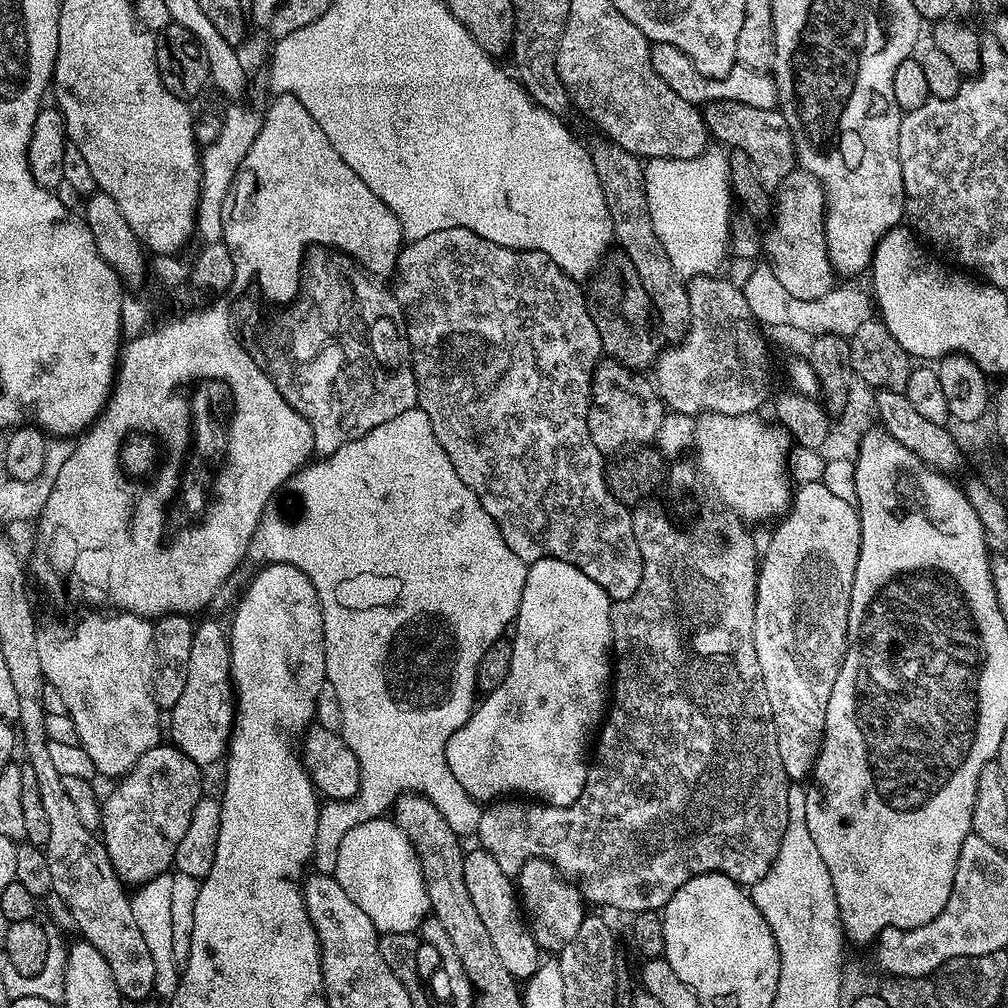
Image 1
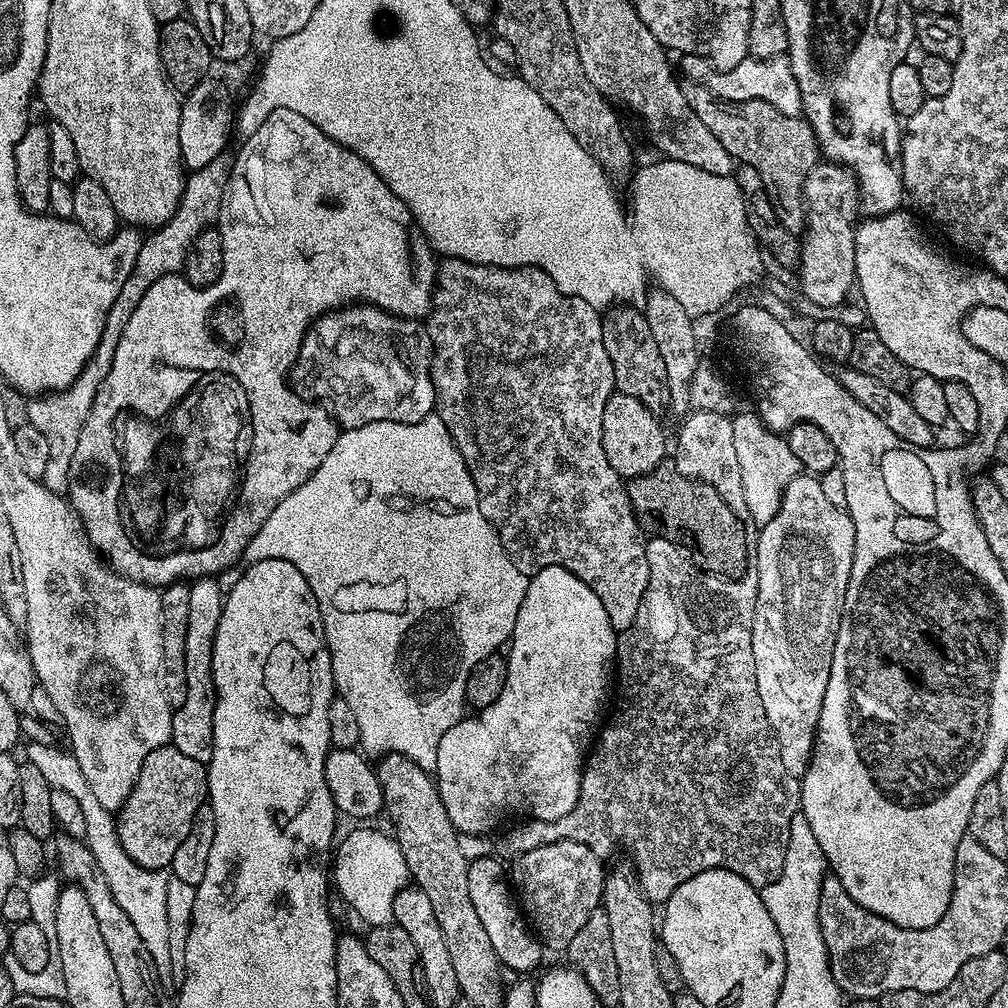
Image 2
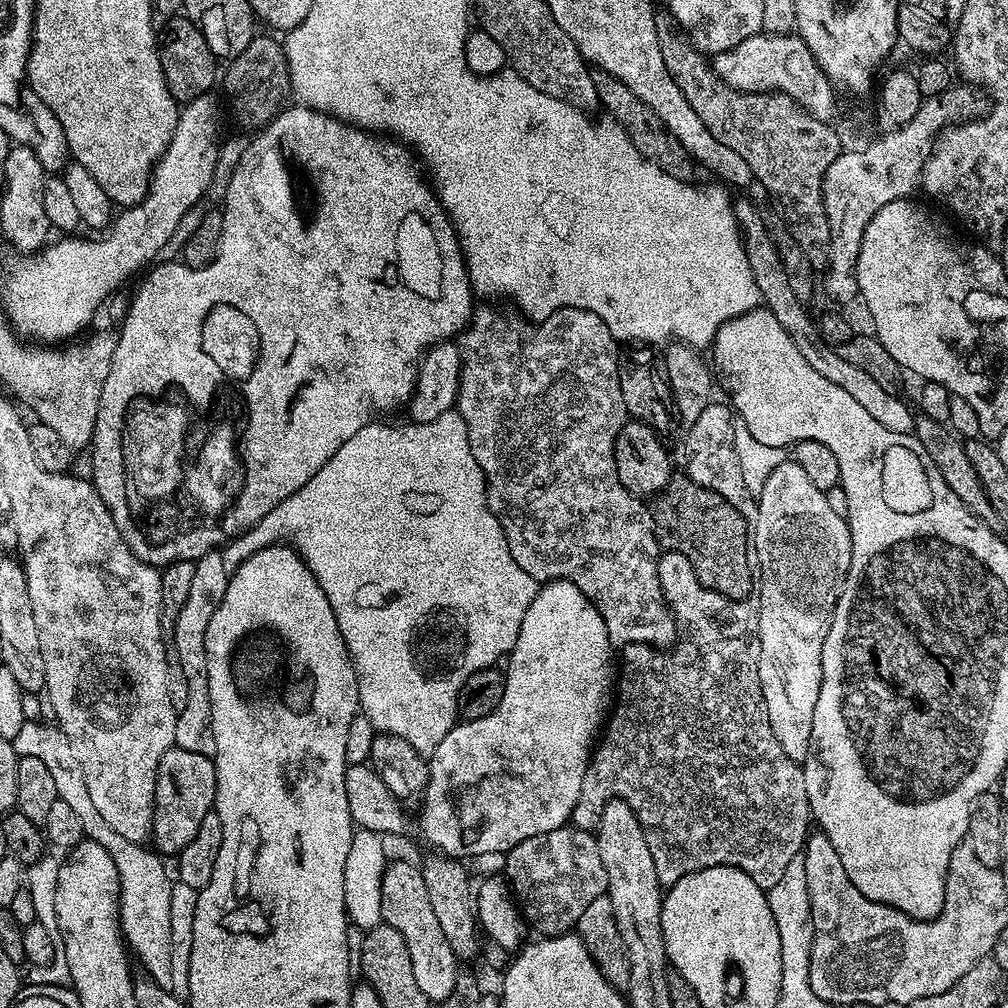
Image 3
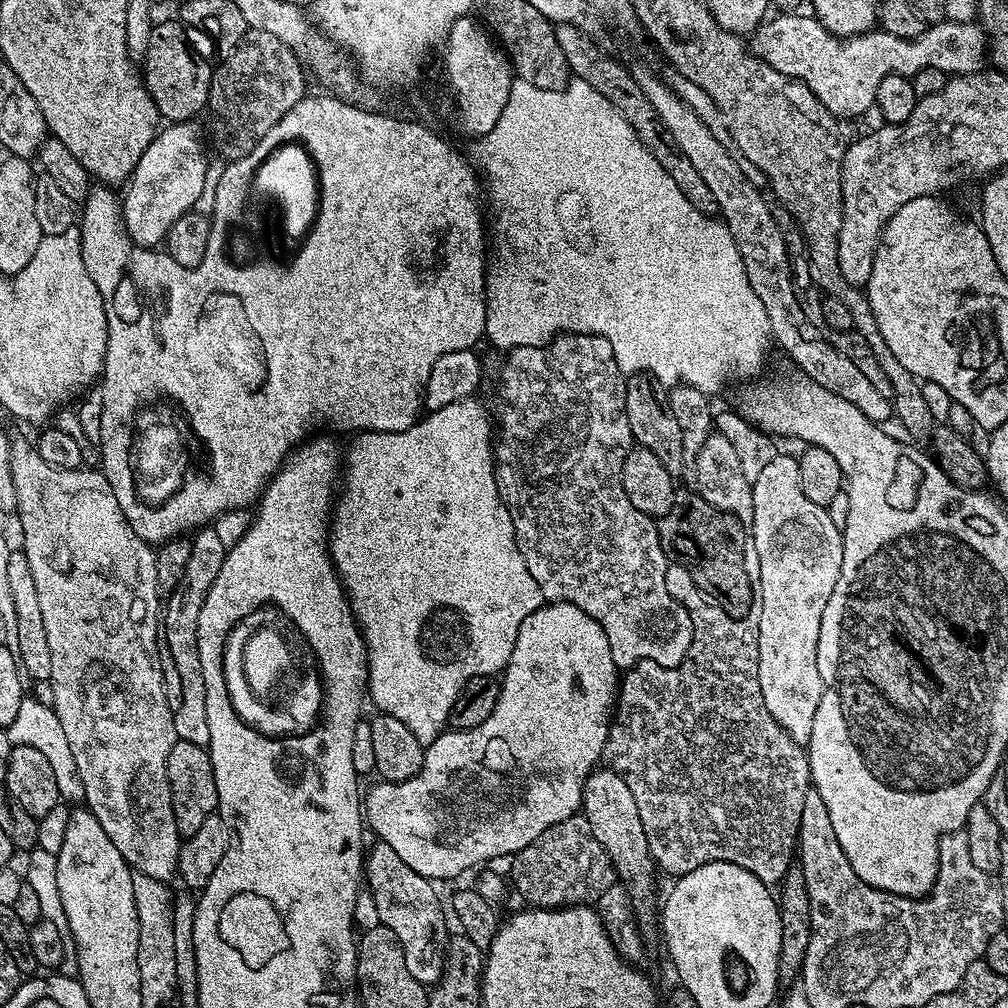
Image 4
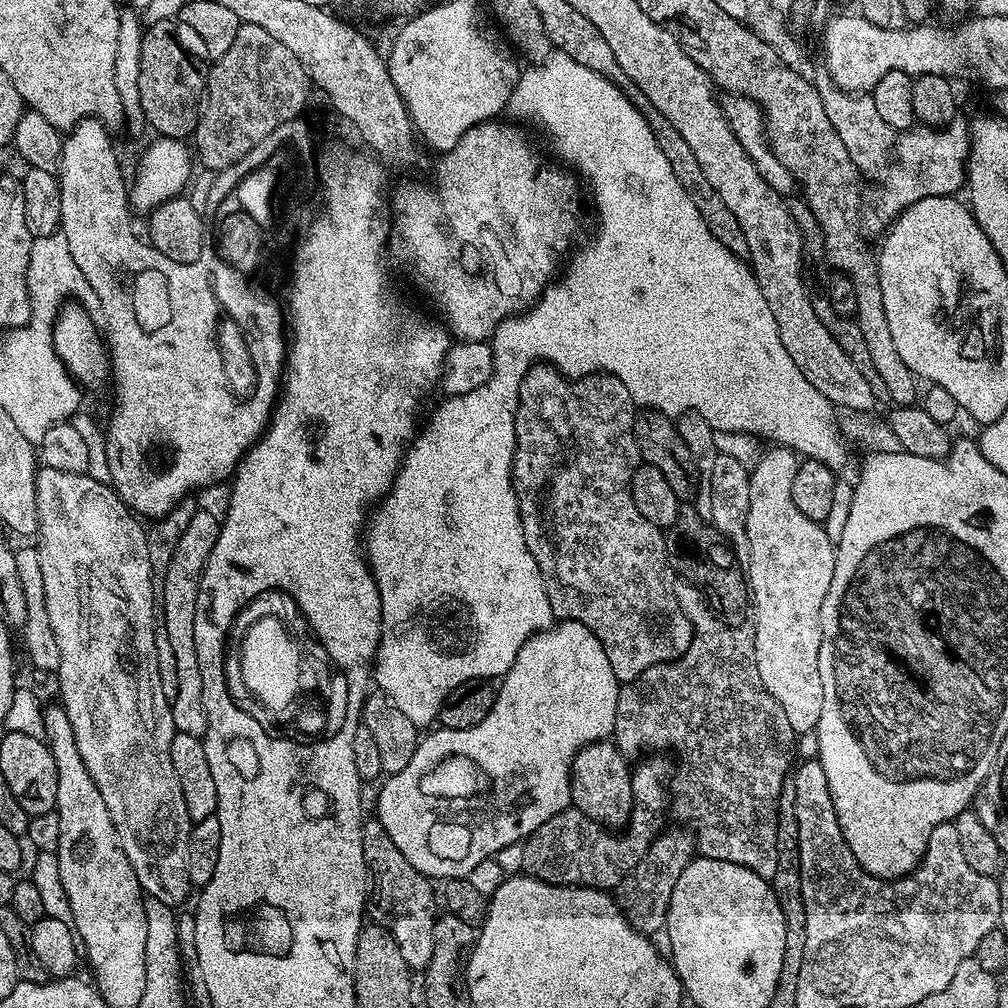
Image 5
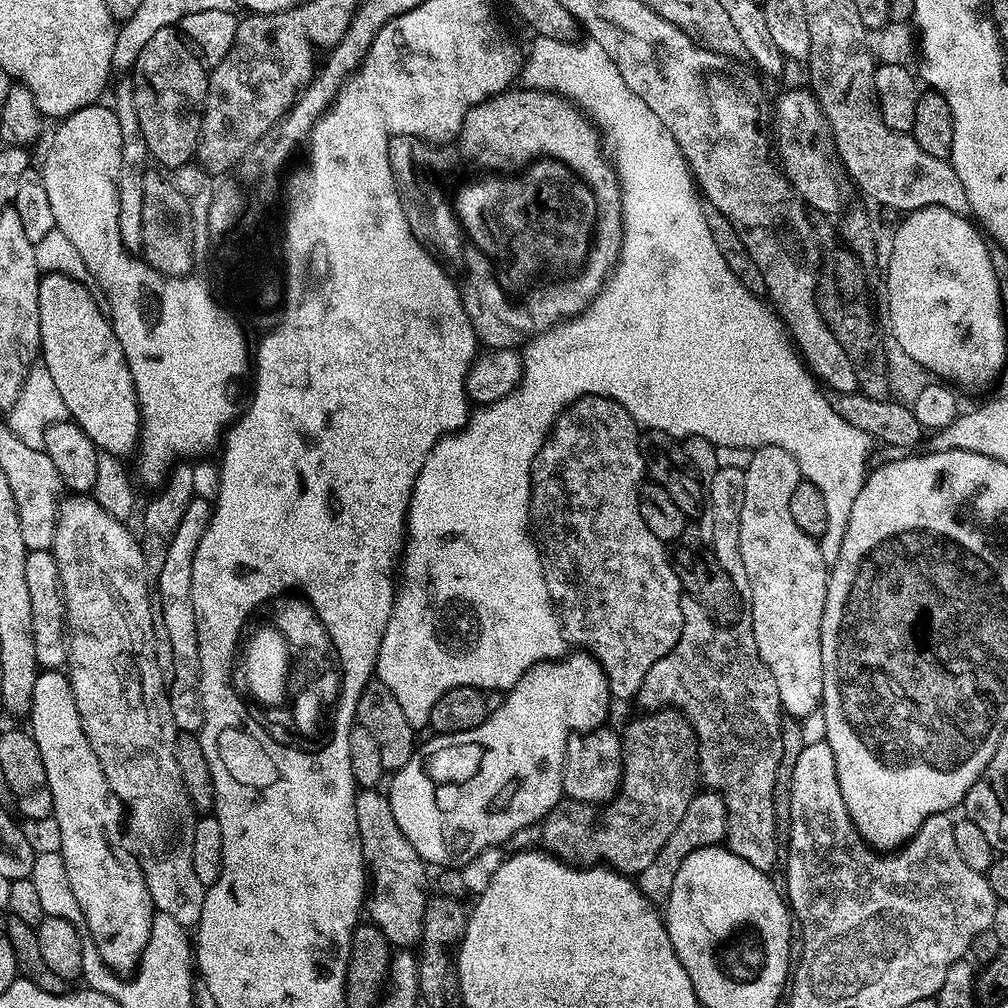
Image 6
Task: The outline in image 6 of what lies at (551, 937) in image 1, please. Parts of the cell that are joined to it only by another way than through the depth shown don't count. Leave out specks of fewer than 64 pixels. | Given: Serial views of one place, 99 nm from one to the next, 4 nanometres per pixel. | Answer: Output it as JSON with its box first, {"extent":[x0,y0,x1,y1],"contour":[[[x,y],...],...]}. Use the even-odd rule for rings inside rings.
{"extent":[541,706,698,878],"contour":[[[665,706],[636,716],[622,731],[620,745],[624,751],[624,765],[620,788],[611,800],[592,804],[588,800],[561,799],[544,817],[541,828],[542,844],[558,860],[573,866],[607,866],[629,878],[639,877],[658,850],[666,846],[666,838],[674,834],[686,806],[690,806],[698,791],[698,744],[696,731],[683,712]]]}

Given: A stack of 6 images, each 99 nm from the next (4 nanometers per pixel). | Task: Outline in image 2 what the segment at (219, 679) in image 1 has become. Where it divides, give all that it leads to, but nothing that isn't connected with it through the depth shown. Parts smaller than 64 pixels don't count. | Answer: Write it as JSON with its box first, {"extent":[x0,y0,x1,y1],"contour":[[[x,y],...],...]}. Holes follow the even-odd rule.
{"extent":[171,578,225,765],"contour":[[[197,578],[191,581],[190,598],[190,622],[186,622],[186,702],[175,709],[172,713],[172,738],[171,747],[182,750],[182,754],[187,754],[189,758],[194,758],[198,762],[207,765],[212,759],[214,750],[214,706],[216,705],[216,687],[212,681],[212,643],[214,634],[218,634],[218,618],[222,618],[224,609],[225,589],[221,588],[219,579]]]}

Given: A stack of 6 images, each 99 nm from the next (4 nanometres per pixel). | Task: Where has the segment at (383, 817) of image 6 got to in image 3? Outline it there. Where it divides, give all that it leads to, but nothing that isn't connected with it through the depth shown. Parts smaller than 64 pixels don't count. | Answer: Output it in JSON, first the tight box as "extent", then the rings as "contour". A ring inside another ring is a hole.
{"extent":[382,860,460,1004],"contour":[[[396,860],[385,867],[382,878],[382,914],[383,923],[394,926],[394,930],[406,938],[414,978],[417,979],[422,994],[434,1004],[444,1001],[453,993],[460,971],[460,960],[454,950],[450,950],[446,934],[442,934],[442,922],[438,922],[438,917],[434,914],[430,894],[426,894],[423,871],[417,865],[415,868],[408,860]]]}

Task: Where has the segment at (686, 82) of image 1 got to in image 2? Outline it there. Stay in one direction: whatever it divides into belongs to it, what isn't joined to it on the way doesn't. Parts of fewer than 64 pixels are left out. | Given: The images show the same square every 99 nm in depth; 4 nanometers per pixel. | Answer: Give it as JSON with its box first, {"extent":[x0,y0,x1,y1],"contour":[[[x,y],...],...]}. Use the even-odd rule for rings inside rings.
{"extent":[679,54,803,116],"contour":[[[684,54],[679,57],[679,60],[679,71],[681,73],[684,71],[683,75],[687,79],[692,80],[696,84],[706,86],[724,100],[733,100],[734,102],[765,100],[766,102],[770,102],[770,106],[782,110],[782,114],[800,116],[803,113],[802,94],[794,76],[794,70],[784,56],[775,56],[769,60],[749,58],[738,62],[738,66],[734,66],[725,72],[709,64],[704,56],[689,56]]]}

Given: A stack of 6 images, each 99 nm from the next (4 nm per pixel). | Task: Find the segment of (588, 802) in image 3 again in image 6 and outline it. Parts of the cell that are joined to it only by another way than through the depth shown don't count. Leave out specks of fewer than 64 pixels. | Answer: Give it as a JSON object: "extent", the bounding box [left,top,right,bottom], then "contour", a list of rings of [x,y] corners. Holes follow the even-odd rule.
{"extent":[638,595,782,873],"contour":[[[681,595],[680,605],[682,606],[682,614],[684,615],[684,625],[682,626],[682,634],[678,638],[678,642],[670,650],[670,654],[666,654],[658,662],[654,662],[654,666],[650,666],[650,670],[646,674],[646,678],[642,682],[638,693],[638,700],[645,705],[645,709],[652,710],[671,706],[684,713],[688,717],[692,728],[696,731],[696,743],[698,744],[698,776],[701,781],[704,780],[709,789],[719,792],[724,805],[728,811],[728,834],[726,837],[726,846],[734,854],[738,854],[738,858],[746,858],[746,862],[750,862],[750,866],[758,866],[758,870],[766,873],[773,871],[772,867],[778,864],[776,859],[776,840],[775,840],[775,816],[774,816],[774,782],[776,780],[776,771],[780,755],[782,754],[782,734],[780,733],[780,721],[782,719],[782,709],[780,707],[780,699],[778,698],[778,686],[774,686],[774,674],[770,674],[770,670],[762,662],[762,658],[756,649],[756,643],[750,638],[739,640],[735,636],[731,627],[723,624],[717,624],[715,620],[709,616],[701,604],[698,603],[693,596]]]}

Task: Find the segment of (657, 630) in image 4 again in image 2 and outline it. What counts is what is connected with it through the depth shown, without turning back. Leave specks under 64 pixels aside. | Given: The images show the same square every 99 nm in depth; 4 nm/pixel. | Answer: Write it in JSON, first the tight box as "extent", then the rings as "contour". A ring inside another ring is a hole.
{"extent":[426,258,648,633],"contour":[[[444,258],[436,269],[436,290],[432,294],[432,311],[426,317],[426,327],[432,339],[432,381],[436,387],[435,411],[446,422],[453,442],[472,475],[476,493],[480,495],[482,514],[496,527],[498,538],[514,566],[529,578],[543,568],[562,566],[580,576],[602,598],[606,614],[617,633],[627,630],[638,614],[642,594],[648,585],[646,562],[646,536],[636,521],[625,481],[606,462],[606,450],[602,450],[602,414],[606,402],[617,391],[614,366],[606,346],[602,342],[602,316],[590,302],[577,296],[567,296],[540,268],[499,268],[489,264],[471,264],[465,260]]]}

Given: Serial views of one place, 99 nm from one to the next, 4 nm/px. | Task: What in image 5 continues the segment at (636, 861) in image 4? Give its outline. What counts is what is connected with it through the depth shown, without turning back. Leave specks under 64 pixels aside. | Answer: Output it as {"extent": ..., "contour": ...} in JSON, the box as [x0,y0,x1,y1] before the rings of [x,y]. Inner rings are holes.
{"extent":[570,739,632,830],"contour":[[[611,739],[585,744],[572,763],[570,790],[571,807],[609,830],[623,829],[632,816],[632,768],[629,757],[621,754]]]}

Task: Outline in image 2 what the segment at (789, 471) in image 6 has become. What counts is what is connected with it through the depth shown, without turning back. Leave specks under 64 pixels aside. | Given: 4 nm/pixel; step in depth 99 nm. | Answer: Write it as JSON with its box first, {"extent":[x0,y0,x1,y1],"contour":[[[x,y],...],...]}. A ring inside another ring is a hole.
{"extent":[752,474,854,778],"contour":[[[812,474],[793,478],[781,496],[777,514],[759,529],[760,537],[754,540],[758,598],[752,623],[752,653],[758,698],[762,698],[762,710],[766,710],[772,733],[776,735],[782,766],[786,766],[786,774],[797,778],[806,774],[816,746],[816,727],[822,714],[822,698],[826,698],[826,686],[830,682],[830,662],[854,562],[854,522],[816,480],[819,479]]]}

